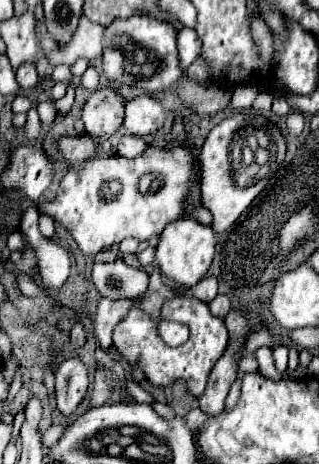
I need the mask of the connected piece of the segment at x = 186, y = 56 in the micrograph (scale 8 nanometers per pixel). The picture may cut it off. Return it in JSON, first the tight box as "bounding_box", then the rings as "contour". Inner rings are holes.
{"bounding_box":[178,28,202,68],"contour":[[[190,28],[178,30],[178,54],[182,58],[182,68],[188,68],[192,60],[200,56],[200,50],[202,50],[202,42],[194,30]]]}

